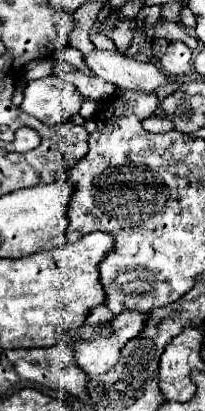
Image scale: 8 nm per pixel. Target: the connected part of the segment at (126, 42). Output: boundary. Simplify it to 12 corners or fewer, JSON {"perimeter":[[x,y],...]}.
{"perimeter":[[122,20],[110,38],[122,52],[132,42],[134,20]]}

